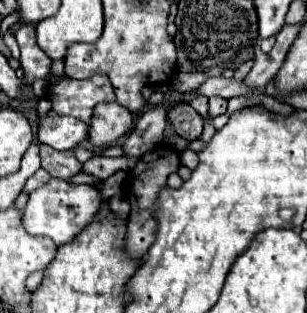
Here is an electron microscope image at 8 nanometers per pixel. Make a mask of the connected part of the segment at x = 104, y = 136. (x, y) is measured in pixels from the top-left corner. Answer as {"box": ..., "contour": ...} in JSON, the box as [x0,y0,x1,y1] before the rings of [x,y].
{"box":[88,103,132,147],"contour":[[[100,103],[94,107],[94,115],[88,127],[88,141],[96,147],[108,147],[126,135],[132,127],[132,115],[118,103]]]}

